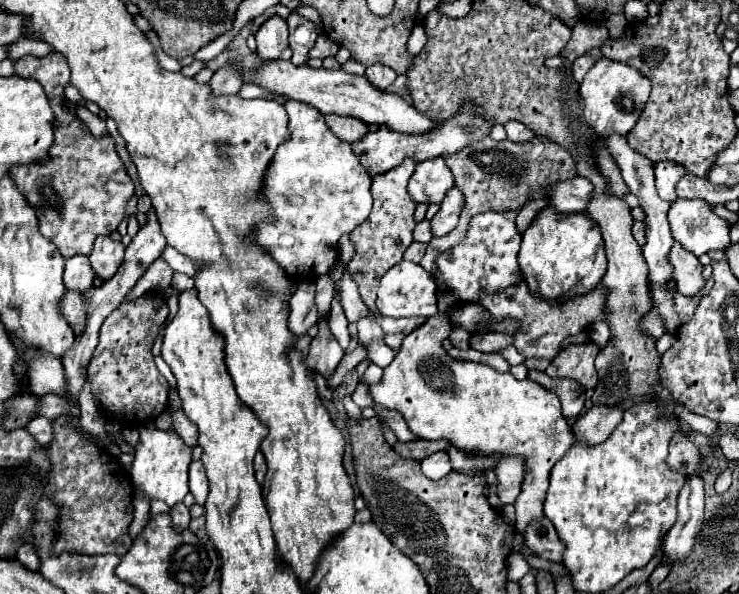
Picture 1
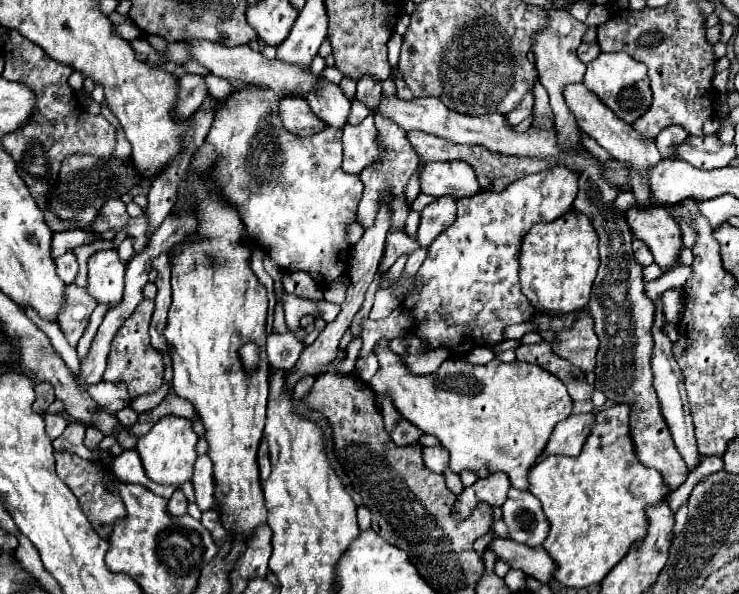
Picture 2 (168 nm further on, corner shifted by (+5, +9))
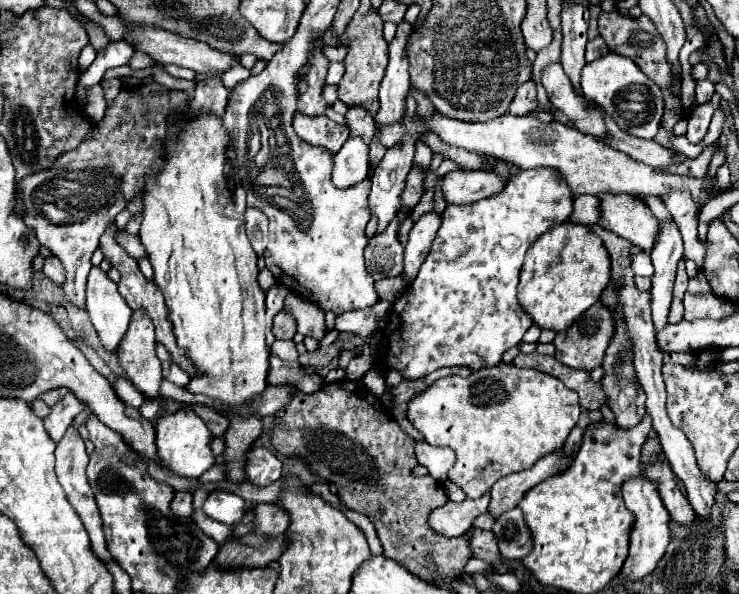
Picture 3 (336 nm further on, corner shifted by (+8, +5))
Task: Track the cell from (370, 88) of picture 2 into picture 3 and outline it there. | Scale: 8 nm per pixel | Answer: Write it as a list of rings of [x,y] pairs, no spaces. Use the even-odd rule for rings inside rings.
[[[353,106],[347,114],[347,126],[351,130],[351,136],[361,136],[365,140],[365,144],[371,142],[373,134],[375,134],[375,122],[373,122],[373,116],[361,108],[361,106]]]

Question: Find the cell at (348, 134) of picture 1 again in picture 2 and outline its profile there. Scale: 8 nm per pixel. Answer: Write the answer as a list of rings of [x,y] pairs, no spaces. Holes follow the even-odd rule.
[[[326,78],[320,80],[320,84],[316,84],[308,96],[306,102],[310,106],[310,110],[324,120],[328,126],[334,128],[342,128],[348,122],[348,114],[350,114],[350,100],[342,94],[338,84],[328,82]]]

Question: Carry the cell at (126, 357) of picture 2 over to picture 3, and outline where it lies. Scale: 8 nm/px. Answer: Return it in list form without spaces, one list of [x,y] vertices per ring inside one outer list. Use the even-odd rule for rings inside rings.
[[[135,310],[129,322],[129,328],[121,340],[121,346],[117,346],[115,356],[119,360],[121,370],[129,378],[129,382],[145,396],[145,398],[157,398],[159,396],[159,386],[163,382],[161,376],[161,362],[157,360],[155,354],[155,332],[153,332],[153,322],[149,320],[149,314],[145,310]]]

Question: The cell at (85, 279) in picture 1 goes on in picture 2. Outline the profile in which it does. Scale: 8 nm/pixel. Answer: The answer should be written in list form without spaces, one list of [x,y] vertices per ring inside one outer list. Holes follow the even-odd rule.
[[[66,252],[58,258],[54,258],[54,264],[56,264],[56,274],[60,280],[64,280],[66,284],[72,284],[74,278],[76,278],[76,272],[78,272],[78,262],[76,262],[76,256],[72,252]]]

